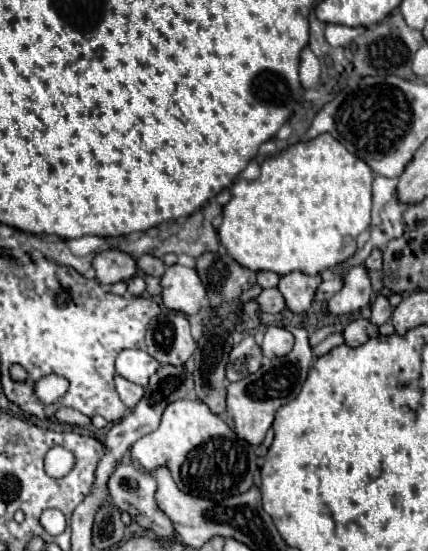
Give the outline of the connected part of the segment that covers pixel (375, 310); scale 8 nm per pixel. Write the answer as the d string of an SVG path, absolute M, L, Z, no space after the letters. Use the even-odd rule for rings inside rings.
M378 296L374 300L374 304L372 304L370 322L376 324L376 326L382 326L382 324L386 324L390 320L390 316L392 316L392 306L390 306L388 298L386 296Z

